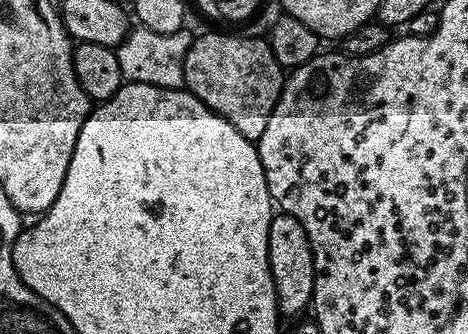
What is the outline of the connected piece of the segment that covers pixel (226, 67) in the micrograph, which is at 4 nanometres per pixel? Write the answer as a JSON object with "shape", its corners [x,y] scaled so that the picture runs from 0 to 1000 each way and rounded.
{"shape":[[[423,105],[408,123],[395,171],[397,269],[421,287],[451,332],[462,332],[506,398],[551,422],[575,374],[575,350],[605,275],[607,204],[583,171],[568,114],[534,117],[528,105]]]}

